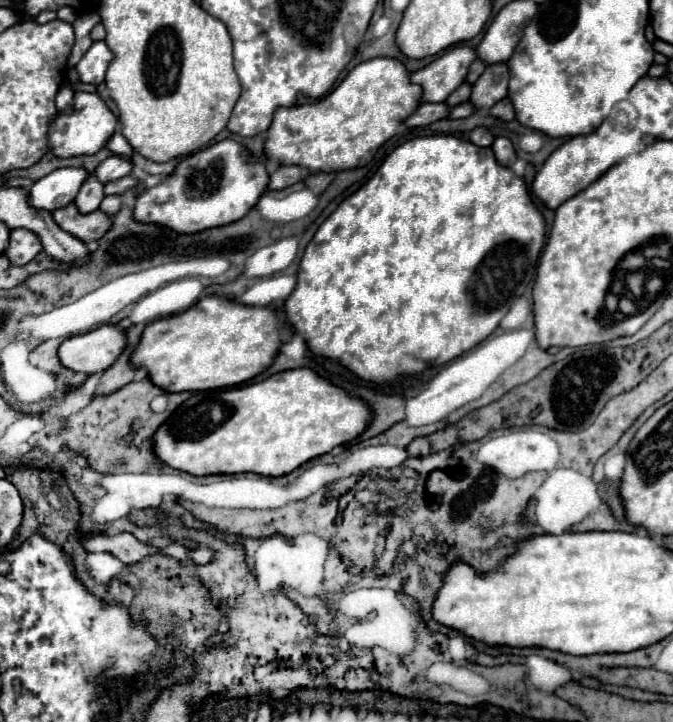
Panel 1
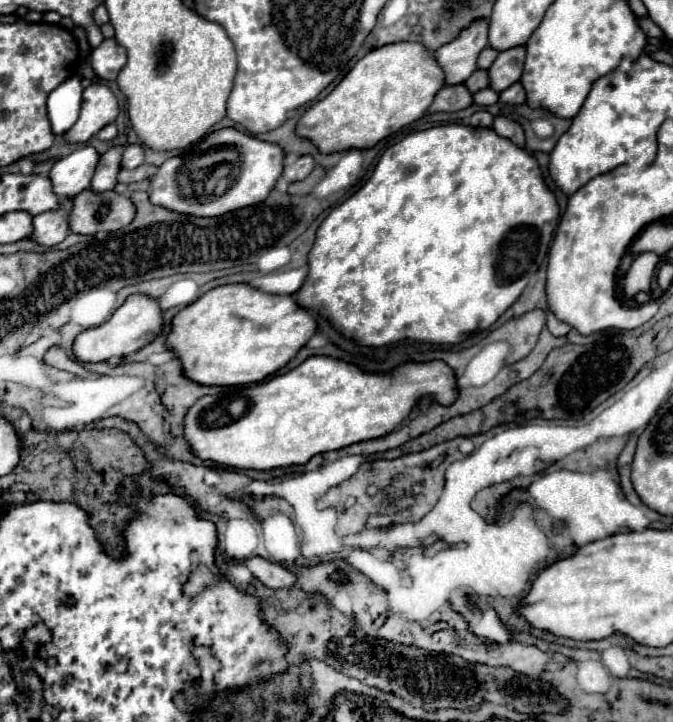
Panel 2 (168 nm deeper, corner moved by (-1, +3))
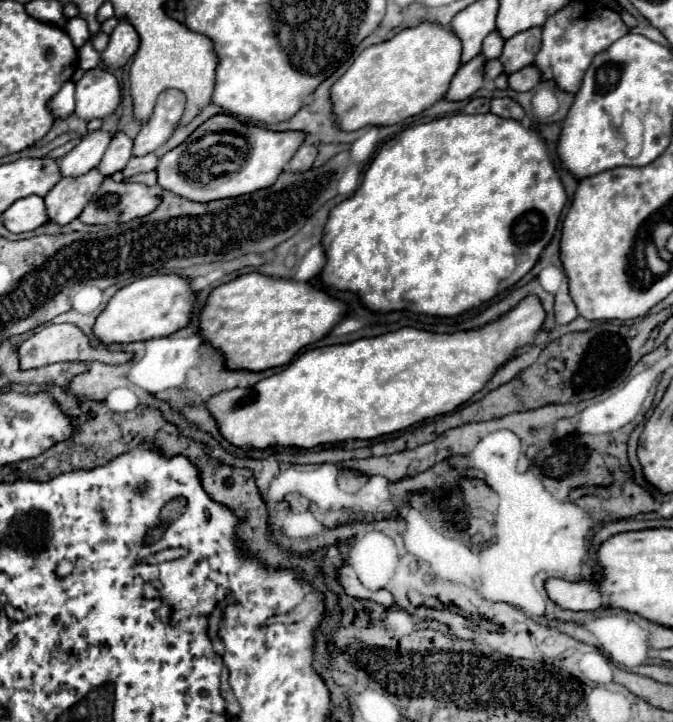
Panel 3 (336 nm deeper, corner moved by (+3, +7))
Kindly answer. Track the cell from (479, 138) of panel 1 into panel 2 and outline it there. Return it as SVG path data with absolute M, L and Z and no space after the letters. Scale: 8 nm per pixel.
M476 111L470 119L468 119L468 123L472 125L472 127L490 127L492 125L492 113L490 111Z

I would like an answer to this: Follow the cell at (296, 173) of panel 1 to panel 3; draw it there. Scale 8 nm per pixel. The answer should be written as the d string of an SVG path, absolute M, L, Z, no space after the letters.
M304 143L304 145L294 153L294 157L290 159L288 169L290 169L292 173L304 173L304 171L308 171L308 169L312 167L314 159L316 159L316 153L318 153L316 145Z

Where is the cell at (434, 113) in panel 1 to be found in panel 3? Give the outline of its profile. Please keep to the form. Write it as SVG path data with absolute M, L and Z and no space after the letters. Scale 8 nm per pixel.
M478 55L470 63L462 65L458 69L458 73L452 77L450 89L444 95L444 99L446 101L462 101L462 99L472 97L484 83L484 77L482 77L484 63L486 63L486 59L482 55Z

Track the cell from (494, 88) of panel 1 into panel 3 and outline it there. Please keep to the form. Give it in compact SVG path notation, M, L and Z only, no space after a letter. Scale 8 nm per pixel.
M534 27L534 29L528 29L524 33L510 37L504 43L500 63L504 65L506 75L520 71L534 61L534 55L540 49L540 31L542 31L542 27Z

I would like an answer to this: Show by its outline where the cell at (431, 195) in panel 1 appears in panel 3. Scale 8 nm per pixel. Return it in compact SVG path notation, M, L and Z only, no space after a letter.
M492 113L486 115L446 115L440 119L434 119L424 125L410 127L384 143L376 157L372 159L370 167L364 173L364 179L356 193L342 203L338 203L324 225L322 233L322 247L326 253L326 265L320 271L320 283L324 283L328 289L334 291L352 291L360 297L360 303L368 307L372 313L390 313L390 311L412 311L420 315L430 315L430 317L456 317L462 315L474 307L480 307L482 303L490 301L504 289L510 289L516 285L538 261L538 255L542 249L550 243L562 209L566 203L566 193L562 187L562 181L550 161L550 155L546 151L546 145L542 137L532 131L522 127L522 123L514 119L502 119Z

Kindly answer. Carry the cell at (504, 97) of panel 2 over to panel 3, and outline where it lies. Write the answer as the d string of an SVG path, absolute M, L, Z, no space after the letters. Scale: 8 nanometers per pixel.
M528 65L508 77L508 87L514 91L530 91L540 83L540 73L534 65Z

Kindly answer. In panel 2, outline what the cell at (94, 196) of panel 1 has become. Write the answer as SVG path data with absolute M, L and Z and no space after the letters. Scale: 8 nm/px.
M116 145L112 149L108 149L100 161L98 161L98 167L96 167L96 173L94 173L94 179L92 179L92 189L96 193L102 193L102 191L108 191L108 189L114 189L116 185L116 177L120 173L120 163L122 163L122 153L124 153L124 145Z

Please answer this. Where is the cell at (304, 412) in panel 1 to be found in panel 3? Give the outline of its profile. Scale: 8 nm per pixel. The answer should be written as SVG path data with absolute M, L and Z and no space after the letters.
M526 297L520 301L518 307L514 307L510 313L506 313L504 317L484 325L482 329L474 329L474 331L460 331L460 333L454 333L454 335L436 335L436 333L428 333L428 331L418 331L418 329L412 329L412 327L404 327L400 331L394 331L394 333L386 333L382 337L374 337L374 339L358 339L354 343L346 343L346 345L330 345L330 347L316 347L316 349L310 349L306 353L302 353L298 359L294 359L284 371L280 373L274 373L272 377L266 377L262 381L256 383L256 399L248 397L248 391L246 389L230 389L230 391L222 391L214 397L210 397L206 401L206 409L208 413L212 413L216 425L218 425L218 431L220 435L234 447L240 447L244 451L250 451L250 449L258 449L258 451L264 451L268 447L298 447L298 449L312 449L316 445L328 445L328 443L342 443L342 441L350 441L350 439L376 439L380 435L390 435L394 431L400 431L400 429L406 429L418 421L424 421L424 419L432 419L436 415L446 415L446 413L452 413L454 409L458 409L462 403L466 403L474 393L478 393L486 381L492 377L492 373L496 373L496 369L500 365L504 365L510 355L522 347L522 345L528 345L540 331L540 325L544 321L544 309L538 301L538 297Z

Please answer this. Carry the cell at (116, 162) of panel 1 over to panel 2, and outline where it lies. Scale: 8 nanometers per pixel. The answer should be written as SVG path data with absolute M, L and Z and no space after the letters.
M128 145L122 157L122 167L124 169L134 169L144 163L144 149L140 145Z

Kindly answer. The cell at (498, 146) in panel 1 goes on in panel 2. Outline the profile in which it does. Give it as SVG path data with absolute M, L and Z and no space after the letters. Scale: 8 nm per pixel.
M494 117L494 123L492 123L492 129L504 137L508 137L512 143L516 143L518 147L524 147L524 129L508 119L508 117Z

